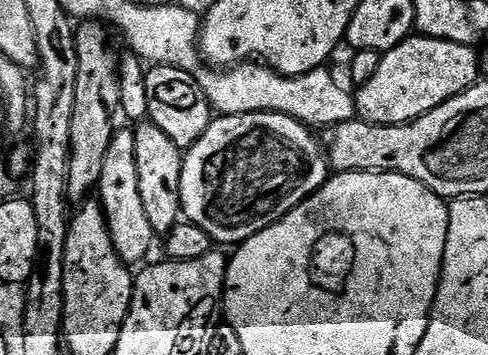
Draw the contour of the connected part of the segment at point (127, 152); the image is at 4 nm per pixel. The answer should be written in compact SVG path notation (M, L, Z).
M116 131L109 142L109 154L105 154L105 166L101 170L97 199L103 205L115 252L123 259L124 264L135 266L138 260L143 260L150 254L151 243L157 240L157 233L149 226L149 217L145 215L145 206L141 203L134 131Z

